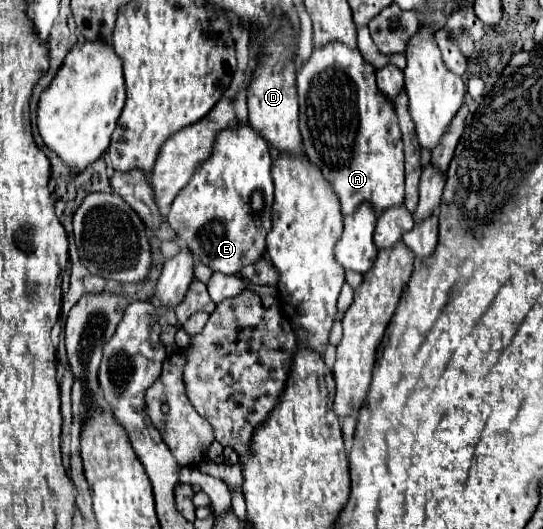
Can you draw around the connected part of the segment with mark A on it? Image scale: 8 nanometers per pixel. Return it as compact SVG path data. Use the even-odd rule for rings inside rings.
M342 43L314 49L312 57L302 65L296 77L300 99L300 133L304 155L316 165L340 199L342 215L352 215L362 203L370 203L374 211L398 207L404 203L404 155L402 137L394 107L380 99L374 79L374 67L364 61L360 51L352 51Z

